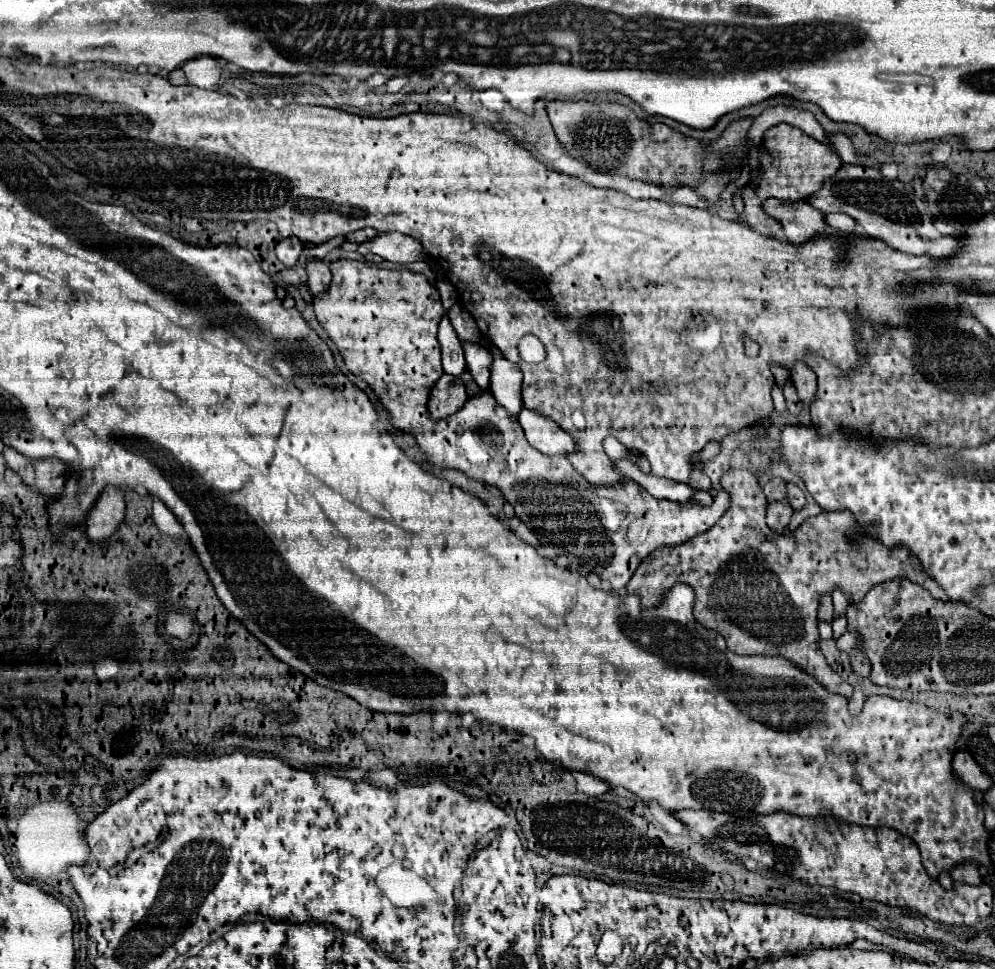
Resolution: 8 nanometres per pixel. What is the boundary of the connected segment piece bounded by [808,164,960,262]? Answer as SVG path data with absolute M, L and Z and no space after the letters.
M842 164L834 178L828 178L824 186L808 200L822 212L844 212L858 222L858 232L874 240L882 240L888 246L906 254L926 254L932 260L948 260L960 250L960 238L942 236L932 220L926 220L920 212L922 200L910 186L900 180L886 180L878 168L862 168L854 164Z

